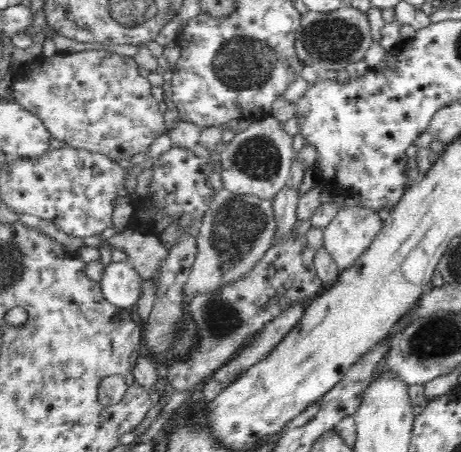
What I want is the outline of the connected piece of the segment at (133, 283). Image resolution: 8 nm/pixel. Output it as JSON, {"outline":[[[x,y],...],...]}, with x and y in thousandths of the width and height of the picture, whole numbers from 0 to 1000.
{"outline":[[[241,580],[226,593],[215,624],[230,664],[271,684],[291,677],[304,664],[308,628],[312,628],[312,615],[282,580]]]}

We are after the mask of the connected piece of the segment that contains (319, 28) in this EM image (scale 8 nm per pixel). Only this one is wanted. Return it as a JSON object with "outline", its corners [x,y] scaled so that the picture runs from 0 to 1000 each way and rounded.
{"outline":[[[761,15],[703,29],[670,24],[653,35],[653,58],[640,71],[640,113],[655,139],[703,155],[746,155],[759,137],[790,131],[809,95],[798,35]]]}

